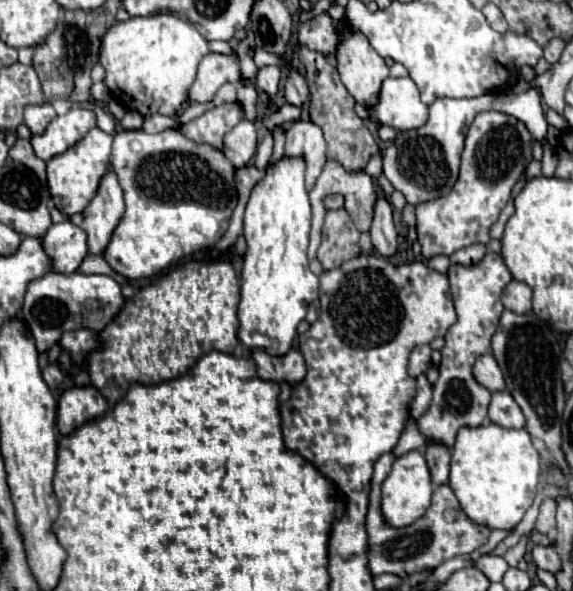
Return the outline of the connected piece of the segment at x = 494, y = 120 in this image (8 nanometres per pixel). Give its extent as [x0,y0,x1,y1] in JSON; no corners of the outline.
[417,111,533,259]

